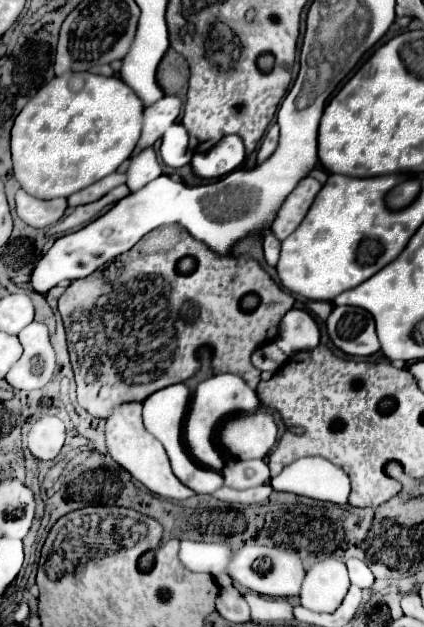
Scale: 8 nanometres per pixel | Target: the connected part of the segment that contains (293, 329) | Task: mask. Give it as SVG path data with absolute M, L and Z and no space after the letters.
M289 309L281 319L275 345L285 355L315 349L319 345L319 327L315 319L303 309Z

